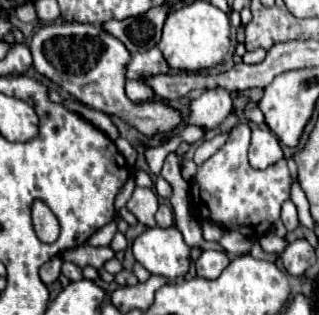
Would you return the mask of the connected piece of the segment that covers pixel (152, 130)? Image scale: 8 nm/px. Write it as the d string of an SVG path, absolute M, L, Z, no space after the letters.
M54 23L40 27L30 39L30 53L34 57L34 69L60 85L66 93L70 93L76 101L84 103L102 113L112 113L122 117L126 123L134 125L144 137L160 137L170 133L182 125L180 115L160 101L146 101L142 105L134 105L126 93L126 63L130 61L130 51L122 45L122 41L114 39L108 31L96 25L82 23Z

